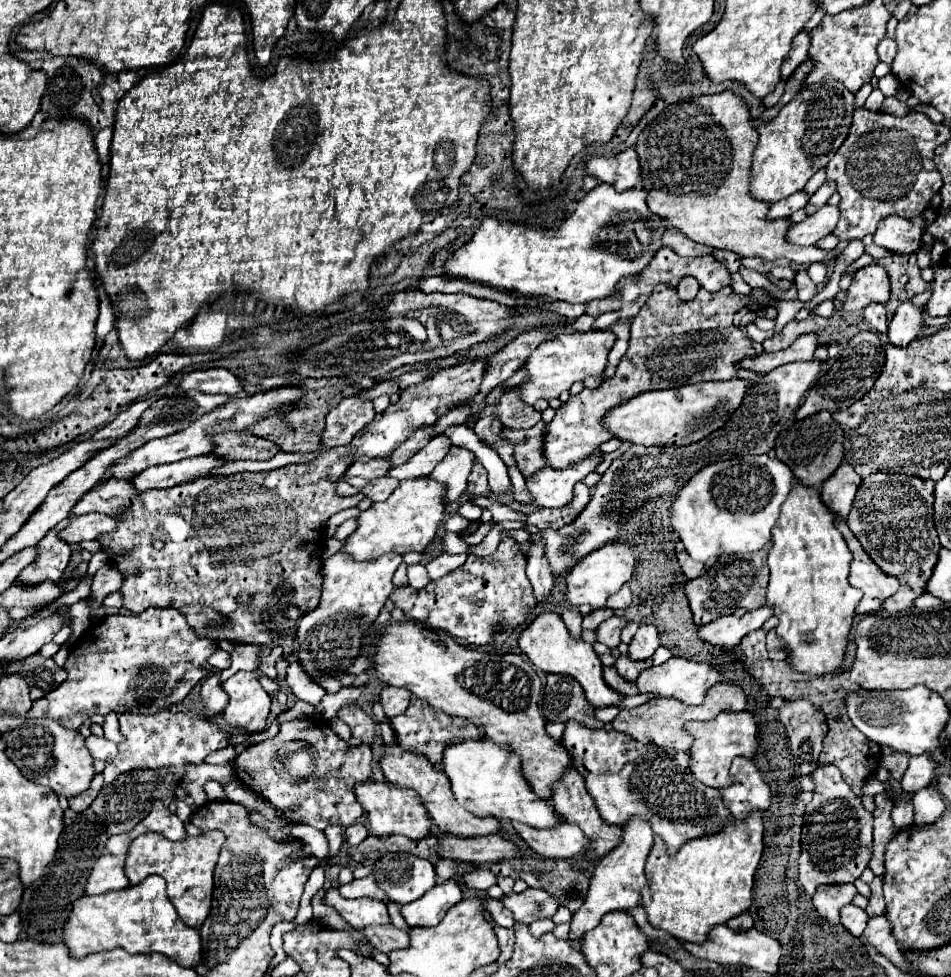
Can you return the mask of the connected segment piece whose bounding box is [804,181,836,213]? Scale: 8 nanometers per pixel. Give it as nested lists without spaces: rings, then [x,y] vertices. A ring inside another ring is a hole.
[[[826,181],[812,197],[810,197],[810,201],[806,203],[806,211],[808,213],[814,213],[814,211],[818,211],[828,199],[830,199],[830,195],[836,191],[836,183],[832,183],[832,181]]]

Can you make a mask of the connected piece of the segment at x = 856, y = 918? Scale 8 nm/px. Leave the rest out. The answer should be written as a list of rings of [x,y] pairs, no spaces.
[[[846,905],[842,911],[840,911],[840,923],[854,935],[854,937],[860,937],[864,927],[866,927],[866,921],[868,921],[868,913],[856,905]]]

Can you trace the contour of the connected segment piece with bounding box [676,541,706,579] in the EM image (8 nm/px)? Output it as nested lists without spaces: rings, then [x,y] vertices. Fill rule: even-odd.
[[[676,541],[676,557],[678,557],[678,563],[680,563],[680,567],[682,567],[682,571],[684,571],[684,575],[688,579],[700,577],[704,573],[704,569],[706,569],[704,563],[696,563],[696,561],[690,559],[690,555],[686,553],[686,549],[684,549],[684,545],[680,541]]]

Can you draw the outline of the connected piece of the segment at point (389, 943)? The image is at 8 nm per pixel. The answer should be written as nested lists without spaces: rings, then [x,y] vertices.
[[[370,927],[368,931],[362,931],[364,937],[372,943],[374,949],[382,953],[390,953],[394,949],[406,949],[410,945],[410,937],[406,931],[392,927]]]

